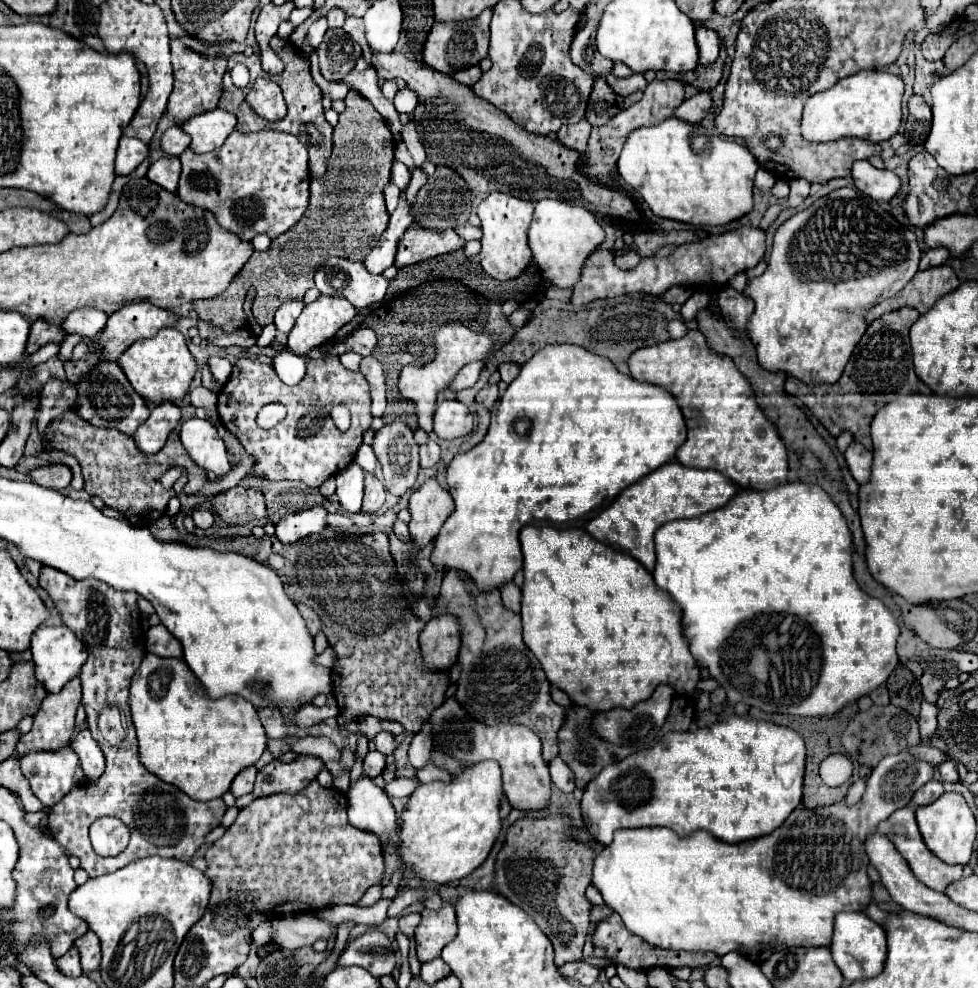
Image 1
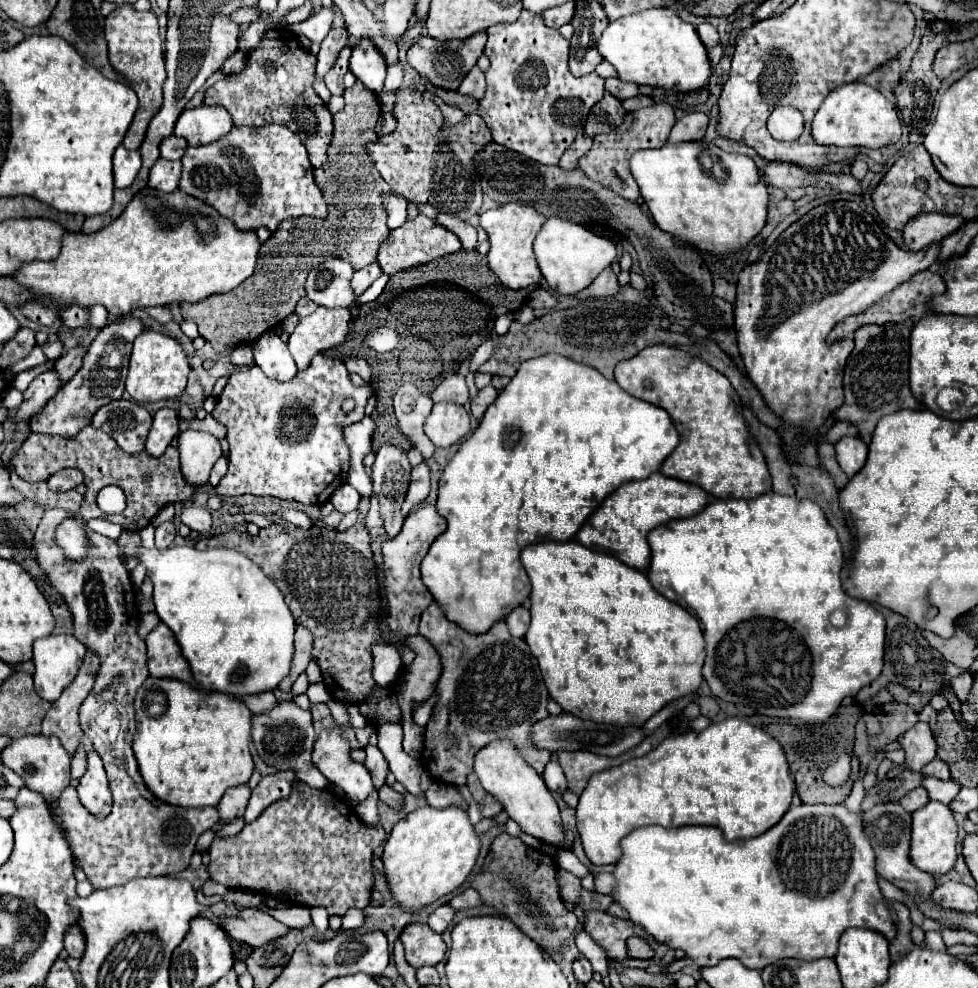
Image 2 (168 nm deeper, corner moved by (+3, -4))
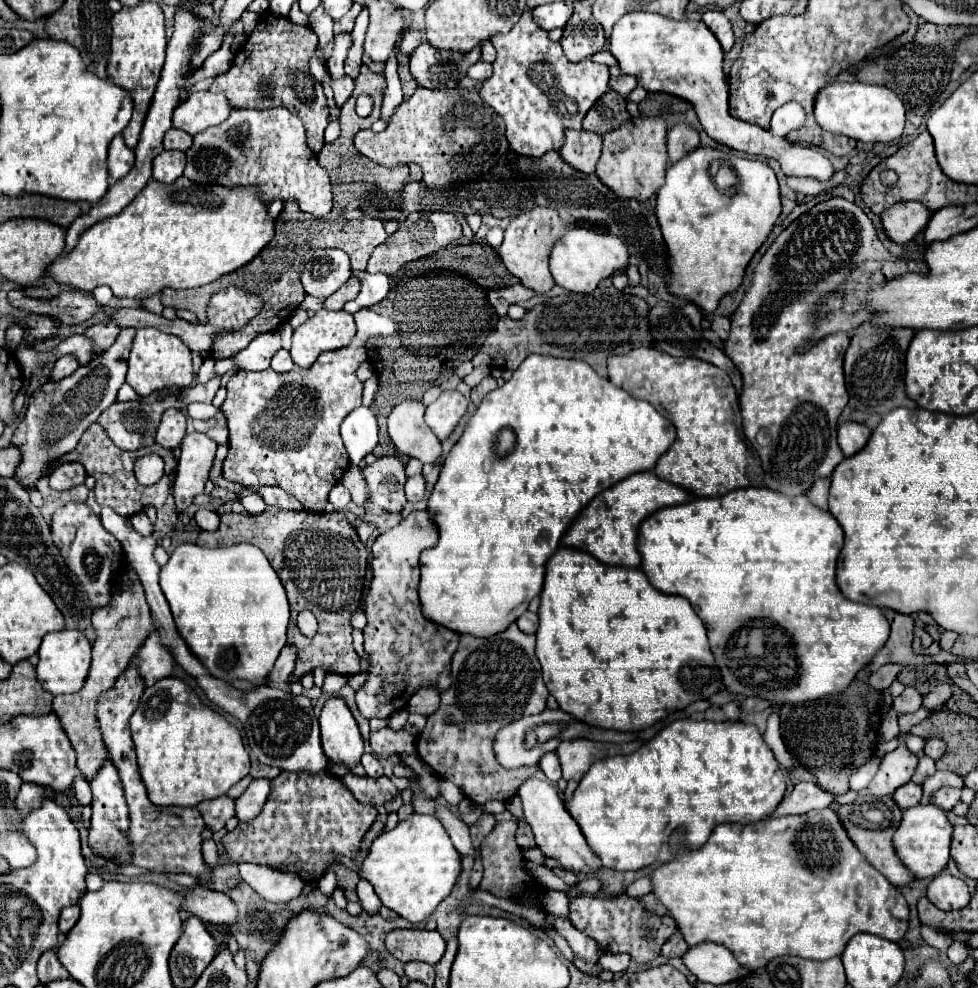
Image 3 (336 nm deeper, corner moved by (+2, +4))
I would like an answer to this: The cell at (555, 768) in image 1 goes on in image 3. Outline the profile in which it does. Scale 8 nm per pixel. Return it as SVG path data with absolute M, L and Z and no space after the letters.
M548 752L542 756L540 760L540 768L542 772L546 774L546 778L550 782L558 782L562 778L562 770L560 770L560 762L558 762L558 756L554 752Z

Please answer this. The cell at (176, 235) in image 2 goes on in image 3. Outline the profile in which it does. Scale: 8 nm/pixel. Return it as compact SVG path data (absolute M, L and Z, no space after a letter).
M180 176L176 182L172 184L162 184L162 182L156 182L156 180L150 180L144 190L116 216L110 216L94 226L90 226L88 230L84 230L76 242L76 246L70 250L70 252L64 252L60 254L52 264L46 266L46 276L50 276L52 280L60 282L60 284L68 284L72 288L78 288L78 290L88 290L92 292L96 286L100 284L106 284L112 288L114 296L116 298L148 298L148 296L154 296L158 294L160 290L164 288L174 288L174 290L188 290L188 288L196 288L196 286L204 286L204 284L210 284L214 280L218 280L220 276L224 274L230 274L238 268L242 268L244 264L248 264L250 260L254 260L258 256L258 252L272 240L274 236L274 222L268 218L268 206L258 198L258 192L254 188L222 188L218 184L198 184L198 182L192 182L184 176Z

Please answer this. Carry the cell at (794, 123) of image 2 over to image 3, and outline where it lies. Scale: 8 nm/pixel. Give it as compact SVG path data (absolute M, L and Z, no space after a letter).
M628 12L612 28L608 48L618 60L620 70L624 74L636 76L642 88L650 92L674 94L692 102L702 128L712 140L748 154L776 158L786 172L794 172L788 176L810 176L820 182L828 182L834 176L834 166L824 154L820 154L814 148L804 148L800 144L786 142L788 132L804 126L806 112L804 108L800 108L800 104L788 102L780 106L772 115L770 130L762 130L760 126L740 122L730 114L728 82L722 70L724 52L716 36L706 28L702 20L672 20L668 16L652 12Z

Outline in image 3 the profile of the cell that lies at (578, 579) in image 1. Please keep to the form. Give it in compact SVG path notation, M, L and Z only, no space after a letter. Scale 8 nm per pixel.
M560 548L556 550L556 554L552 554L548 558L548 562L544 564L544 588L540 594L540 610L538 610L538 630L536 630L536 656L540 660L542 666L542 678L548 686L548 692L556 698L558 706L572 714L574 718L600 726L600 728L612 728L612 730L642 730L652 726L656 720L666 718L670 712L676 710L684 710L688 704L696 702L696 700L704 700L712 694L716 694L720 690L720 672L718 666L712 658L710 646L708 646L708 638L706 638L706 628L700 620L700 616L692 610L692 606L688 604L688 600L684 600L682 596L672 596L672 594L662 594L656 588L652 588L652 584L648 582L648 578L644 576L644 572L640 568L612 568L608 564L600 564L600 560L596 560L592 554L588 552L580 552L576 548Z

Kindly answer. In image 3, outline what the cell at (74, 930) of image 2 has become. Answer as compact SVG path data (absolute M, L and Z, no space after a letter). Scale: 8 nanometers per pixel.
M68 906L62 910L60 914L60 934L68 934L68 930L72 930L72 926L78 922L80 916L80 908L78 906Z

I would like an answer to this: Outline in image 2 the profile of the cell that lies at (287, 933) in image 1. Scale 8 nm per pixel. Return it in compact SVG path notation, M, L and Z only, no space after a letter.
M237 910L235 918L225 916L221 928L227 932L229 938L245 942L253 948L261 948L267 942L285 936L289 932L287 926L259 910Z

